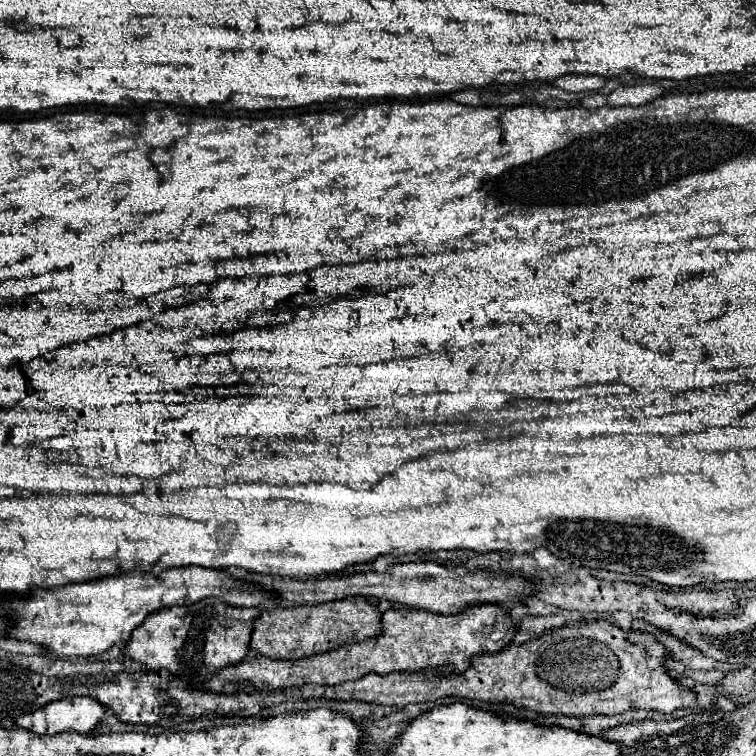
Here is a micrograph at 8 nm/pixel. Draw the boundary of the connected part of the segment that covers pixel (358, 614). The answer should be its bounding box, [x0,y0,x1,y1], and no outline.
[250,598,382,660]

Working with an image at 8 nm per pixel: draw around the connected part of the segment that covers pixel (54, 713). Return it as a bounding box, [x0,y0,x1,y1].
[14,698,104,736]

